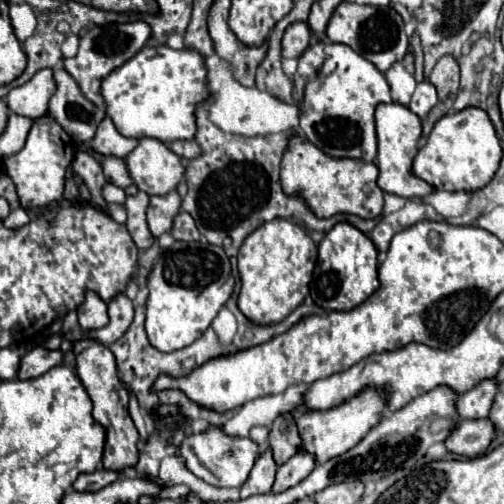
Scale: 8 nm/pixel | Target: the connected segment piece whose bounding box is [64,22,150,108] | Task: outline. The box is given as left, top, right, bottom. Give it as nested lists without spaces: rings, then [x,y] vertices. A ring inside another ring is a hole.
[[[128,22],[128,24],[108,24],[108,26],[92,26],[84,30],[86,34],[80,38],[80,50],[76,58],[66,58],[64,68],[70,72],[70,76],[78,82],[82,94],[96,104],[98,108],[104,108],[104,98],[100,94],[100,82],[104,76],[108,76],[114,68],[128,62],[136,52],[144,48],[144,44],[150,38],[150,26],[146,22]],[[102,48],[116,48],[112,52],[104,52]]]

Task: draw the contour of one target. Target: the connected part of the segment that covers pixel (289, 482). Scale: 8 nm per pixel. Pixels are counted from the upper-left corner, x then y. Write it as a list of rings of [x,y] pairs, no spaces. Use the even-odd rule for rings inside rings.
[[[300,450],[296,456],[292,456],[286,464],[282,464],[276,472],[276,480],[274,480],[274,486],[270,492],[278,494],[278,492],[284,492],[292,486],[296,486],[298,482],[302,482],[312,470],[316,468],[316,460],[314,460],[314,454],[308,454],[304,450]]]

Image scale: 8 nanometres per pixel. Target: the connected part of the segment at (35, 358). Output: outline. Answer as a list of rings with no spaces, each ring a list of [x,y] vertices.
[[[38,346],[34,350],[30,350],[20,364],[20,372],[18,378],[36,378],[42,376],[44,372],[48,372],[54,366],[60,366],[64,360],[64,352],[62,350],[48,350],[44,346]]]

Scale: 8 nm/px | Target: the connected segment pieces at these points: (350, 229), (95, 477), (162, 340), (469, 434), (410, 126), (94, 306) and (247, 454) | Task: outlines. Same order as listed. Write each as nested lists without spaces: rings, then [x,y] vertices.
[[[348,222],[336,224],[318,246],[318,262],[310,280],[310,296],[324,310],[352,310],[378,288],[376,248],[372,240]]]
[[[96,470],[92,474],[80,474],[78,480],[74,482],[74,490],[78,492],[96,492],[102,490],[104,486],[116,482],[120,472],[116,470]]]
[[[176,242],[158,256],[148,274],[146,334],[150,344],[160,352],[174,352],[190,346],[206,332],[232,290],[230,260],[220,246],[208,242]]]
[[[490,418],[480,420],[462,420],[460,428],[448,436],[446,446],[450,452],[462,454],[462,456],[480,456],[486,452],[486,448],[492,444],[496,436],[496,428],[490,422]]]
[[[388,102],[388,104],[378,104],[376,106],[376,136],[378,136],[378,156],[376,156],[376,166],[380,170],[378,174],[378,186],[384,192],[402,196],[402,198],[416,198],[416,196],[428,196],[430,192],[434,192],[434,188],[430,184],[426,184],[424,180],[420,180],[418,176],[414,176],[412,172],[412,162],[416,156],[416,144],[420,140],[422,134],[422,124],[420,118],[410,112],[408,106],[404,104],[396,104],[396,102]]]
[[[92,290],[84,292],[84,302],[78,306],[78,322],[82,330],[96,330],[108,324],[108,306]]]
[[[208,426],[202,432],[184,434],[184,438],[178,444],[178,454],[184,458],[186,468],[194,476],[202,478],[212,486],[230,488],[230,486],[242,486],[244,480],[248,478],[248,472],[252,470],[252,464],[256,462],[256,456],[258,456],[258,444],[252,442],[250,438],[228,436],[224,434],[222,428]]]

